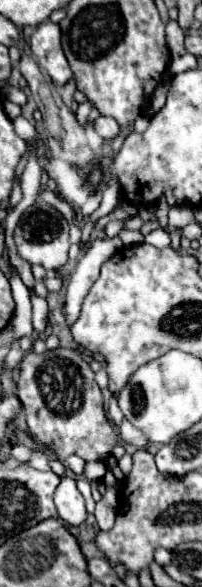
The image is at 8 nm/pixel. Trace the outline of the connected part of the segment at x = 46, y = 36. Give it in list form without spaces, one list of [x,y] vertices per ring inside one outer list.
[[[46,20],[36,26],[30,38],[30,48],[36,54],[38,66],[52,78],[56,86],[64,86],[72,78],[72,70],[60,46],[60,36],[60,24]]]

